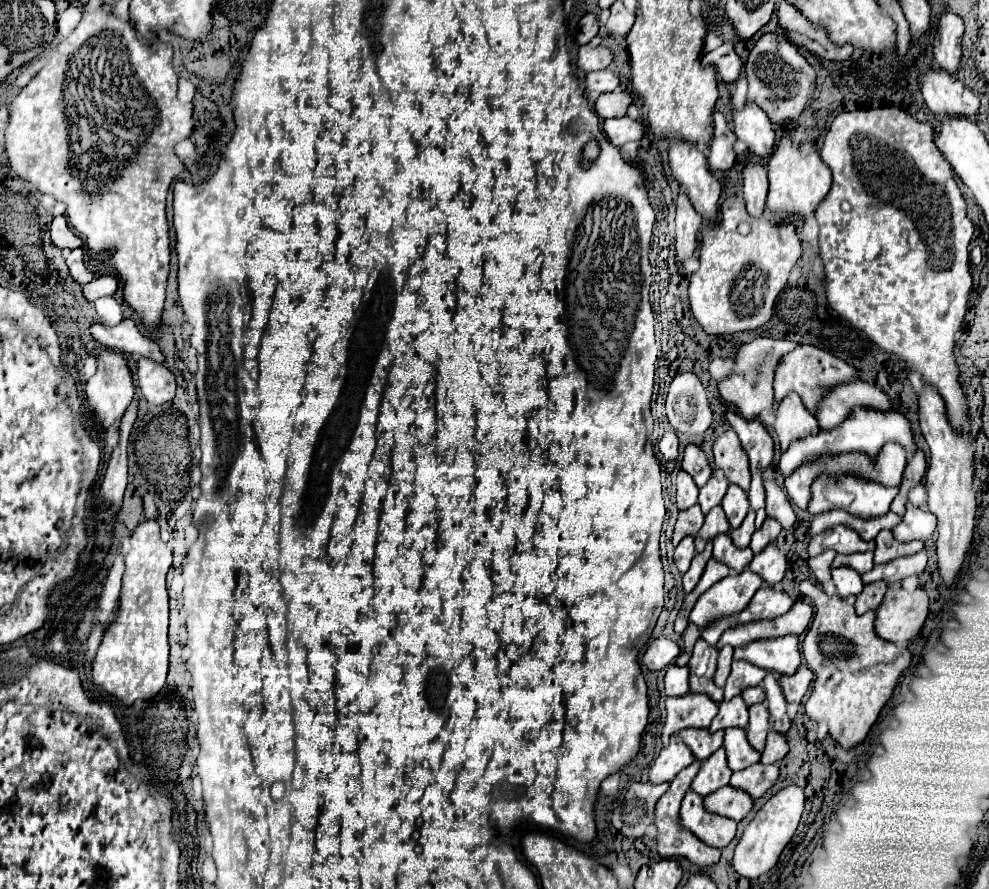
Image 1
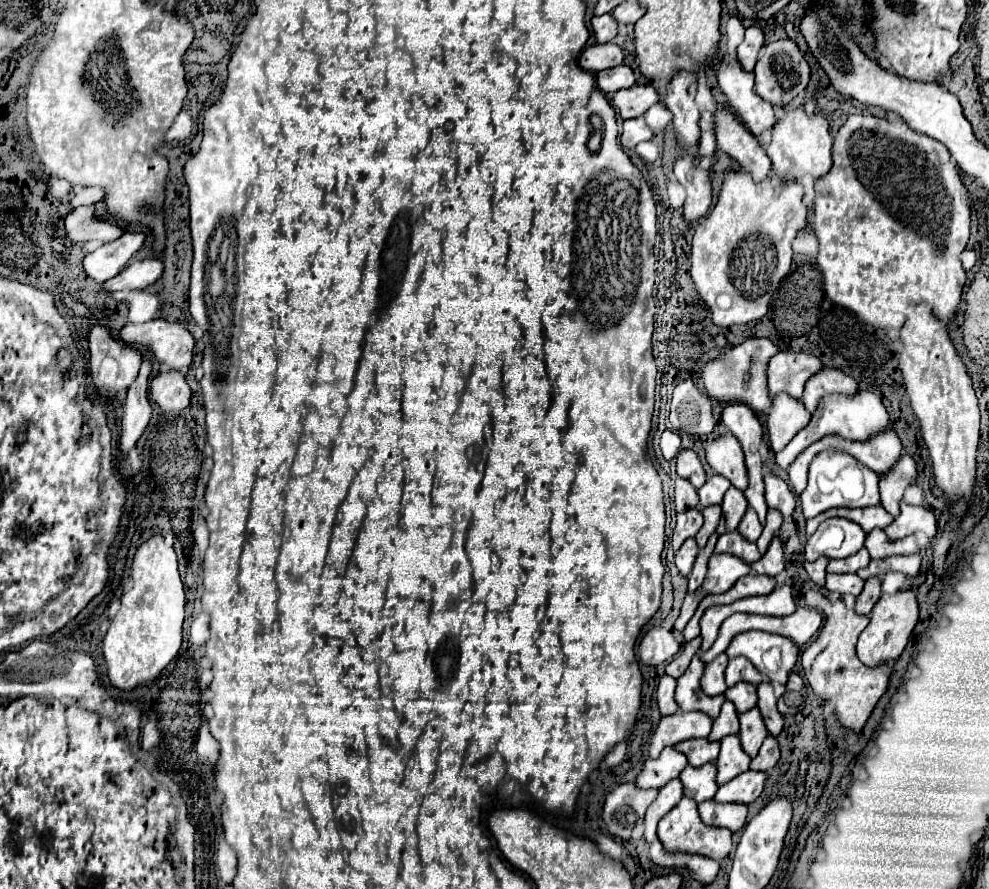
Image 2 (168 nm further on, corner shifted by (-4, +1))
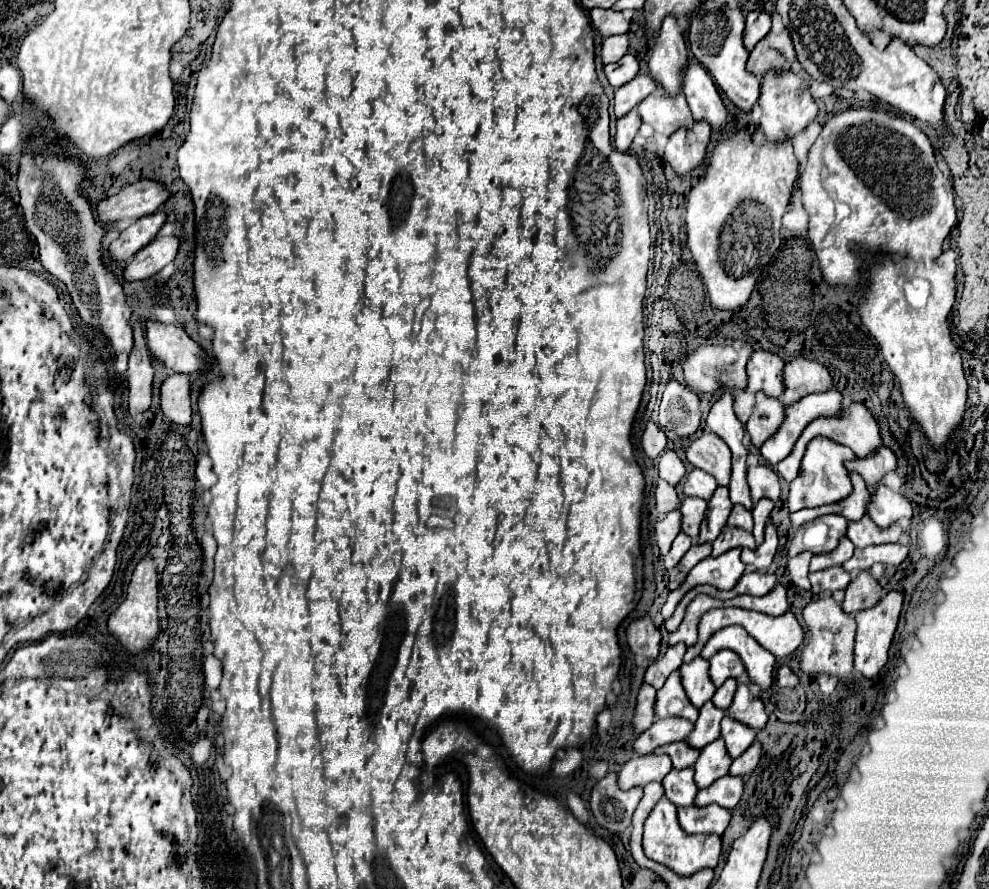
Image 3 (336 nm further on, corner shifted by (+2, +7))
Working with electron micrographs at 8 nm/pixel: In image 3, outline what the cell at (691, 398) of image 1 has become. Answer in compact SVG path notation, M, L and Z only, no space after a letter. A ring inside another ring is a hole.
M672 379L662 395L658 423L662 429L674 431L680 437L692 435L700 427L700 399L698 395Z

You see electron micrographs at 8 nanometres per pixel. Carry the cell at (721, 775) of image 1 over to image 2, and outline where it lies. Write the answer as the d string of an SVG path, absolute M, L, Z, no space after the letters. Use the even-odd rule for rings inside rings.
M706 763L704 767L698 767L698 769L686 767L678 779L684 785L684 797L690 797L696 803L702 803L712 799L718 791L714 777L716 777L716 765Z

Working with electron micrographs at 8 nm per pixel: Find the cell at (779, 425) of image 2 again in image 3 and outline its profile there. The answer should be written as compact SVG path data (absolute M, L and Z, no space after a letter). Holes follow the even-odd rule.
M756 393L754 411L746 423L752 443L760 447L766 439L770 439L778 431L778 425L782 425L782 419L786 419L784 415L786 415L786 407L780 403L780 399L766 397L764 393Z

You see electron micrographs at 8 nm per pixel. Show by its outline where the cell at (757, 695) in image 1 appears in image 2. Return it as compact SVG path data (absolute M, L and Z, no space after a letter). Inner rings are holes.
M736 683L734 687L724 691L726 701L734 703L736 713L744 713L752 707L756 707L756 687L750 683Z

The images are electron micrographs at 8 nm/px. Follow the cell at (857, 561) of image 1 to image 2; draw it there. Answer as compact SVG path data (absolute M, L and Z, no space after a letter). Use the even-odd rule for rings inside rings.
M860 549L860 551L856 551L856 553L850 555L850 557L844 557L844 559L832 559L832 561L828 563L826 571L828 571L828 573L856 573L858 569L866 567L868 563L870 563L868 551Z

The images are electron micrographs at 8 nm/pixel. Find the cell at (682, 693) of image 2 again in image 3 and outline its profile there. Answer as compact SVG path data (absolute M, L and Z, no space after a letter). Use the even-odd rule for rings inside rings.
M678 669L668 677L656 695L656 717L686 717L690 721L698 719L698 709L686 701L686 691L682 689L682 677L678 677Z

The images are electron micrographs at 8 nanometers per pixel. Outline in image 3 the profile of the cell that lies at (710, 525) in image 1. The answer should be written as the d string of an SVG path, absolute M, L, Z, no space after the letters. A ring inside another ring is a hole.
M684 497L680 505L680 513L682 513L682 531L690 535L692 541L696 543L700 523L706 515L706 501L702 501L700 497Z

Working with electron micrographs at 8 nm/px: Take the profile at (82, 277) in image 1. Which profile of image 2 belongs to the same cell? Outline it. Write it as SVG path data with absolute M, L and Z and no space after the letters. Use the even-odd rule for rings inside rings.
M124 233L120 239L102 245L84 257L86 275L104 283L116 277L130 261L130 257L144 245L146 233Z

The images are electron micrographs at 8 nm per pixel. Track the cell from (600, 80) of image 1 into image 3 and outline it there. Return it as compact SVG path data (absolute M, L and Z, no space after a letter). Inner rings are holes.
M628 53L628 55L622 57L618 63L606 65L606 67L604 67L604 73L606 73L610 85L616 89L616 87L628 83L630 79L634 79L634 77L638 75L638 61L636 61L634 55Z

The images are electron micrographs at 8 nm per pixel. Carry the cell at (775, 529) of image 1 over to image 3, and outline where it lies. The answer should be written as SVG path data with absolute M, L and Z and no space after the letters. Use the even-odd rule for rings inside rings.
M762 499L762 501L756 503L756 507L752 511L752 515L754 515L754 531L752 531L752 535L756 539L756 545L762 545L762 541L764 541L764 525L766 525L766 519L770 517L772 509L774 509L774 503L770 499Z

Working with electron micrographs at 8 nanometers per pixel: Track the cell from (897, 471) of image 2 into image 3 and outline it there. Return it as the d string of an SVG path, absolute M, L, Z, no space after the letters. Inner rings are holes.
M880 447L870 457L848 461L846 467L848 467L848 471L856 471L866 481L868 489L874 491L886 473L896 471L898 463L896 463L896 455L888 447Z

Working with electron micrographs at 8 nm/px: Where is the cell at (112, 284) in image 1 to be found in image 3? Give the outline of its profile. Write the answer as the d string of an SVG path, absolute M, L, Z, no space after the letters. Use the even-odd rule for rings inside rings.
M170 235L170 237L160 237L156 241L152 241L150 245L142 247L132 261L126 263L124 267L124 281L142 281L148 279L152 275L156 275L158 271L162 271L170 261L174 261L176 251L178 251L178 237Z

